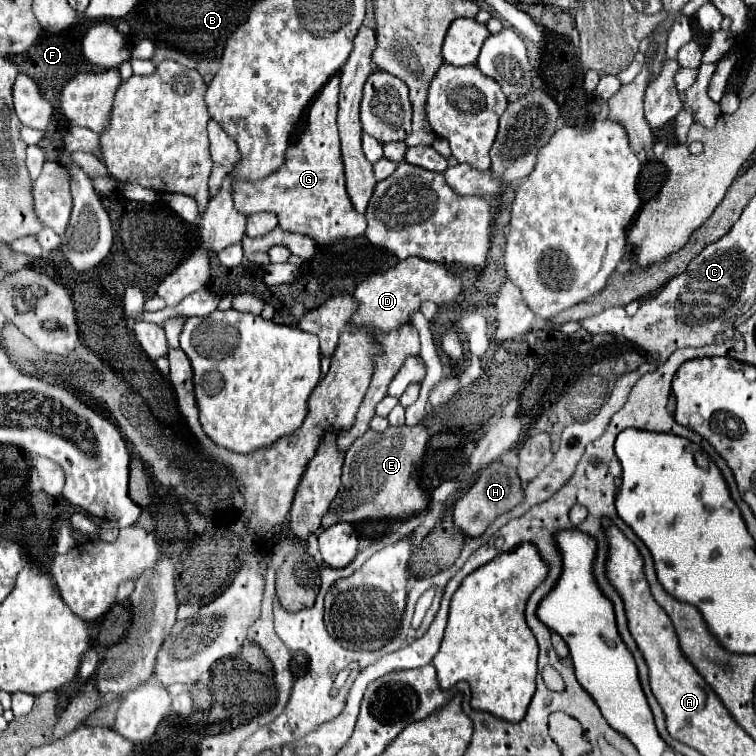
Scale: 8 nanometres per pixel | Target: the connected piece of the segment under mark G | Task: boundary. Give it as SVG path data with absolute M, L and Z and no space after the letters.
M333 75L325 87L319 91L319 95L313 99L309 111L307 111L307 127L301 133L299 141L295 141L291 147L287 147L285 163L279 167L279 171L271 173L265 179L257 181L235 181L231 185L233 193L233 203L235 209L241 211L243 215L253 215L253 213L275 213L279 217L279 227L283 231L293 231L307 235L315 239L317 243L331 243L335 239L347 239L347 237L359 237L367 229L365 215L359 215L345 191L345 171L343 171L343 159L341 159L341 149L339 149L339 131L337 131L337 99L339 99L339 75Z

